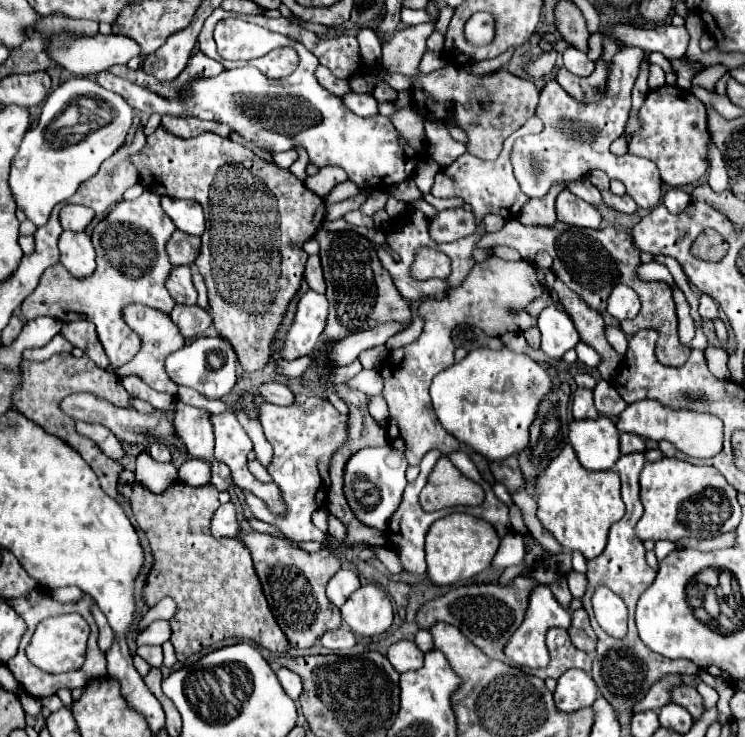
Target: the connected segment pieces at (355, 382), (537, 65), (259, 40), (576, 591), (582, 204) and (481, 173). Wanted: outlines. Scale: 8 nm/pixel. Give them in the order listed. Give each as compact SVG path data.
M362 371L362 373L358 373L358 375L356 375L354 379L350 379L346 385L352 387L352 389L362 389L362 391L366 391L368 395L374 395L374 393L380 393L380 391L382 391L382 379L376 377L376 375L372 375L372 371Z
M552 49L552 51L548 51L548 53L542 53L540 59L528 63L526 69L528 69L528 73L534 75L534 77L548 75L548 73L554 69L554 65L556 65L556 57L558 57L558 53Z
M228 17L218 21L214 29L214 41L218 45L218 53L224 59L252 59L260 57L262 49L274 49L276 45L290 45L300 55L298 69L284 79L266 79L254 67L236 67L230 71L222 71L212 79L198 79L184 101L178 99L162 99L160 95L138 87L126 79L114 77L108 71L98 75L98 83L104 89L120 93L128 105L144 115L166 113L174 117L200 117L214 119L230 125L232 131L242 135L246 141L256 143L262 151L288 151L296 145L302 145L308 151L310 163L318 167L338 165L348 177L360 187L386 187L398 185L406 181L416 165L422 159L420 149L408 147L408 141L396 131L388 117L358 117L350 109L344 107L342 99L326 91L316 79L314 69L318 67L318 59L306 51L306 47L286 35L272 33L260 25L248 23L240 17Z
M571 569L566 575L566 580L572 596L574 598L581 598L584 595L588 584L586 575L577 573Z
M564 189L556 197L556 215L558 221L574 227L588 227L588 229L598 229L600 227L600 213L594 205L578 199L572 195L568 189Z
M532 117L528 119L518 131L514 131L506 141L504 141L504 149L500 153L500 157L496 161L482 161L470 153L464 153L460 155L450 167L442 169L436 173L436 181L434 181L434 187L432 187L432 195L434 197L462 197L468 205L472 205L474 209L474 215L476 215L476 221L478 221L478 227L482 227L482 215L486 213L498 213L502 215L504 219L516 219L522 211L522 207L526 205L526 201L530 201L530 197L526 197L512 173L512 167L510 167L510 149L514 145L514 141L522 135L528 135L528 133L540 133L542 131L542 123L538 117Z

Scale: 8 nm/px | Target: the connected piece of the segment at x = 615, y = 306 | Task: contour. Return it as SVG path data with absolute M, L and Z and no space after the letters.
M618 285L612 289L610 299L608 299L608 313L614 319L618 321L632 319L638 315L638 311L640 311L640 299L632 287Z

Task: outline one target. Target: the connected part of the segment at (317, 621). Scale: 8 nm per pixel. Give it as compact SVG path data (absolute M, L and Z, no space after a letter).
M242 531L240 537L252 553L252 561L268 605L278 625L282 627L290 647L312 647L316 645L318 635L334 631L342 625L338 607L334 607L326 597L326 585L332 575L340 569L340 561L330 551L306 553L282 539L256 531Z

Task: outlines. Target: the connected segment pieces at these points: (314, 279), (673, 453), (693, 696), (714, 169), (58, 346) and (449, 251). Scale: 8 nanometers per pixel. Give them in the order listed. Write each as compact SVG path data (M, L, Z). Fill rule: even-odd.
M310 255L310 257L308 257L306 271L304 271L304 279L306 279L306 283L310 285L310 289L314 289L316 293L324 293L324 291L326 291L320 255Z
M662 441L660 443L660 451L662 451L662 455L664 457L676 457L676 459L686 459L686 461L696 461L696 459L690 459L688 455L684 455L682 451L678 451L672 443L668 443L668 441Z
M688 685L676 687L672 691L672 701L682 705L684 709L688 709L694 719L700 719L706 711L706 707L702 707L702 695L698 695L698 691L694 687L688 687Z
M710 143L710 175L708 175L708 185L714 191L726 191L728 189L728 175L726 167L722 161L722 155L716 155L716 145Z
M58 333L46 347L24 351L22 357L24 357L24 359L38 359L38 361L40 361L40 359L48 359L48 357L52 357L52 355L56 355L56 353L62 353L62 351L72 351L72 343L66 341L66 337Z
M470 235L466 239L458 239L454 243L442 243L440 251L452 259L452 275L450 275L452 285L458 285L460 281L464 281L464 277L472 269L474 247L476 247L476 235Z

